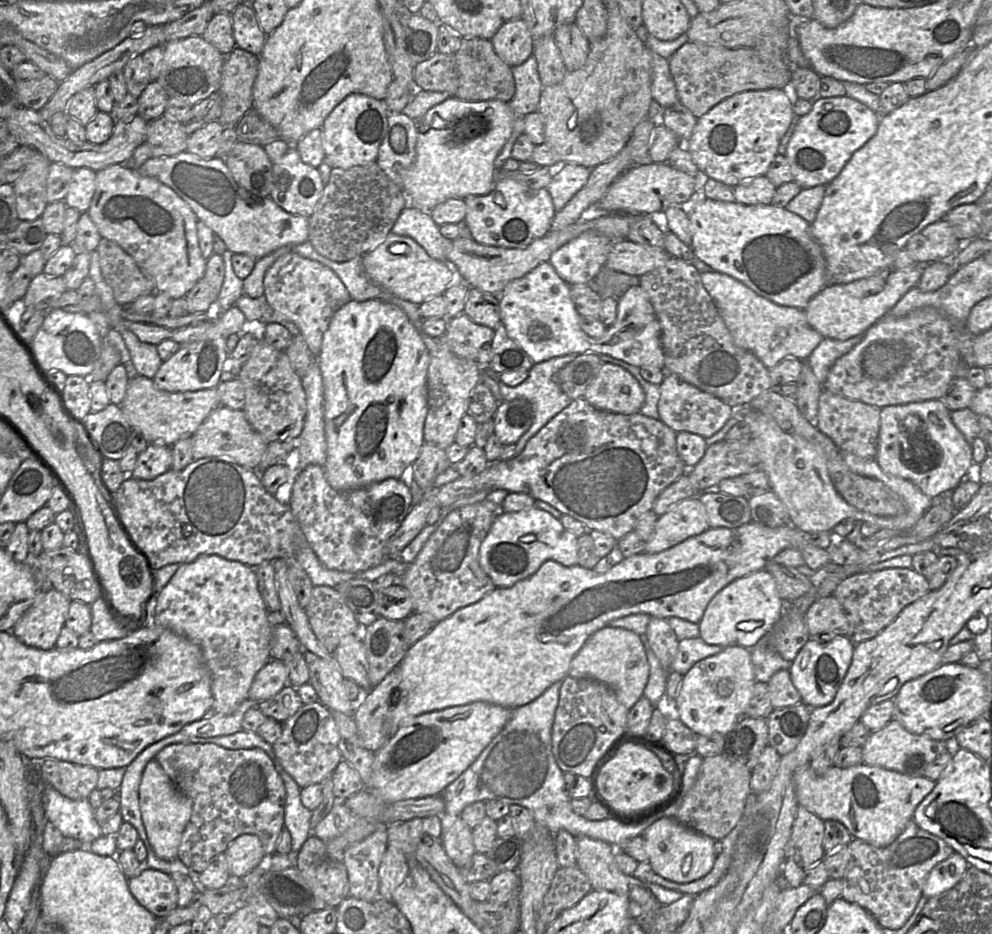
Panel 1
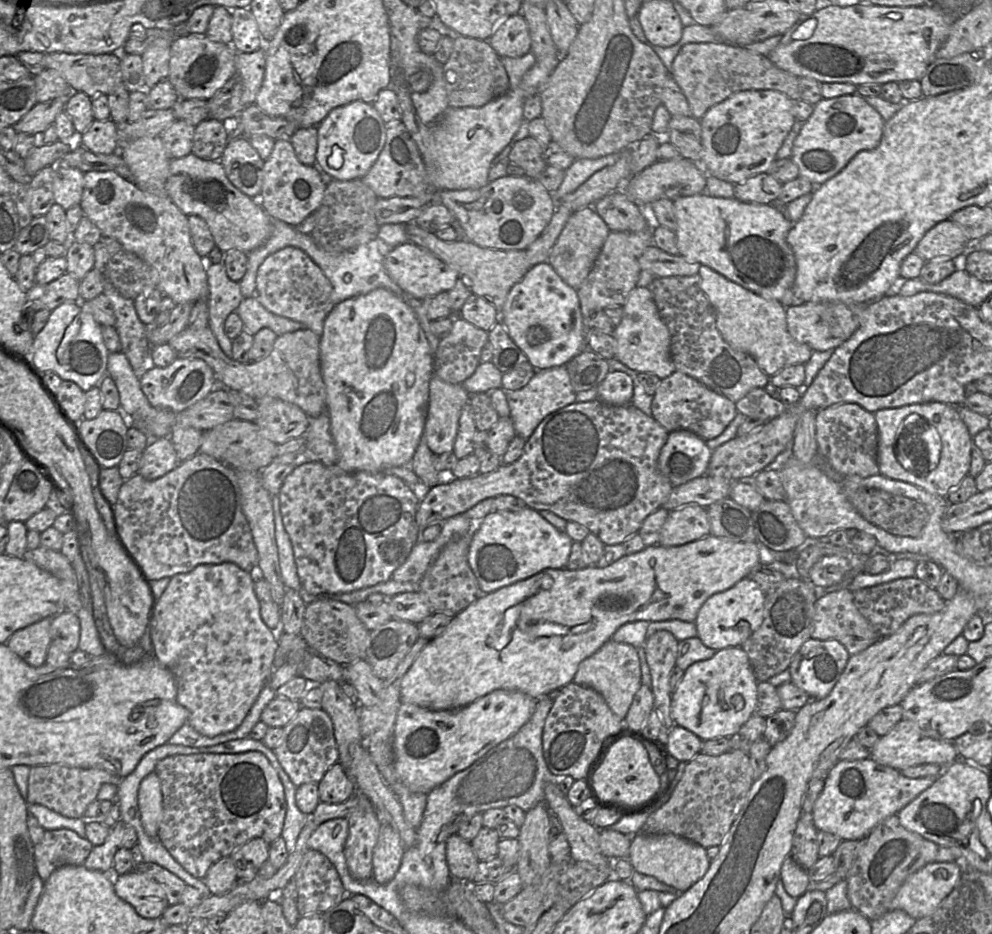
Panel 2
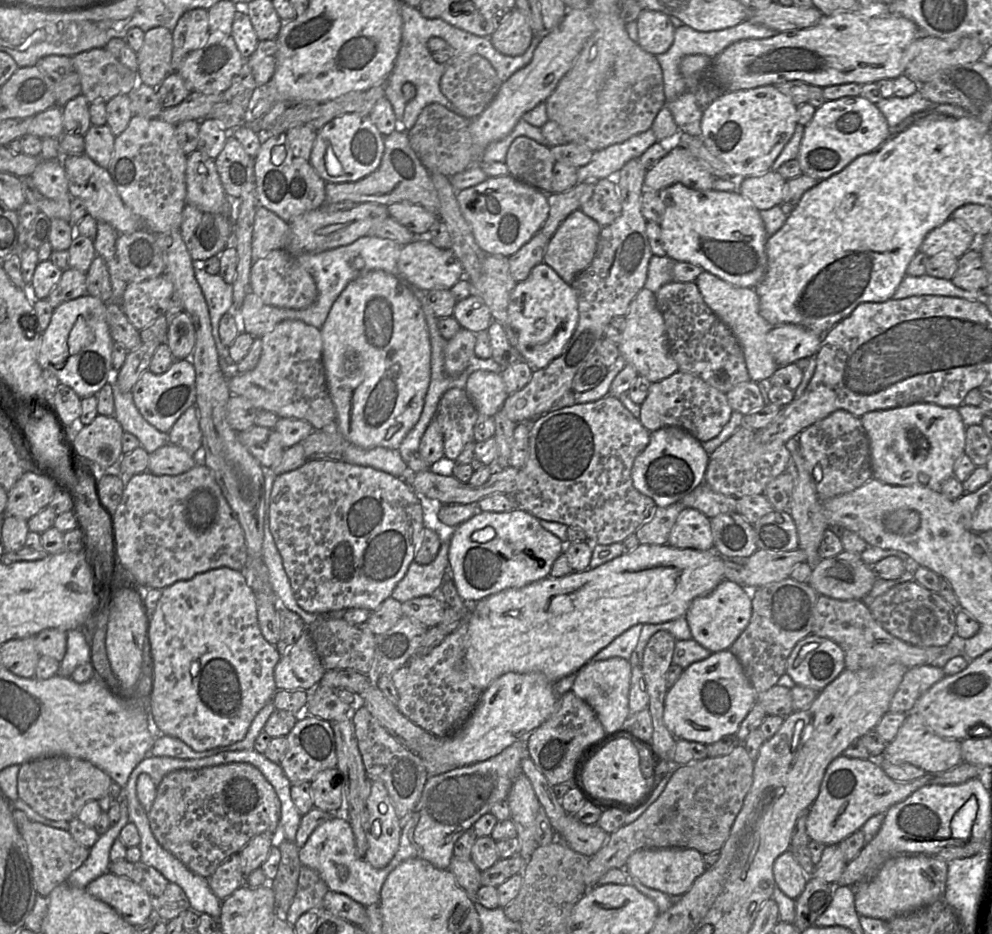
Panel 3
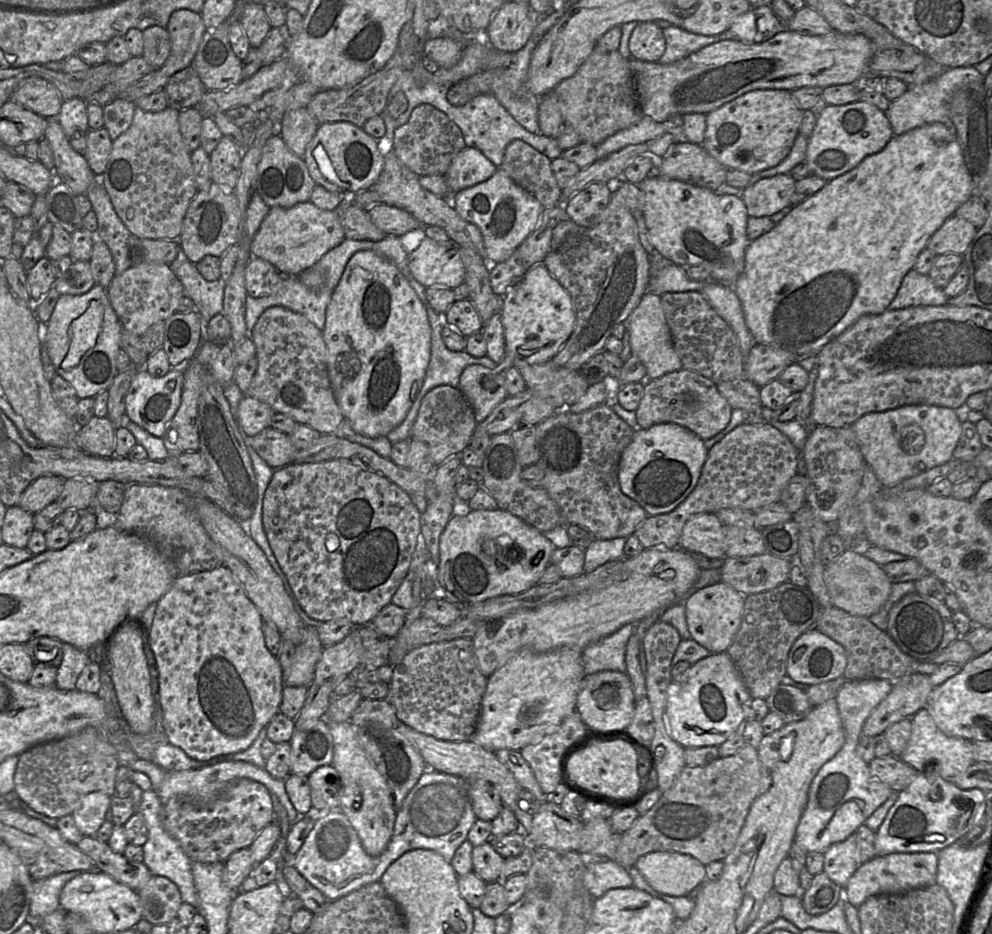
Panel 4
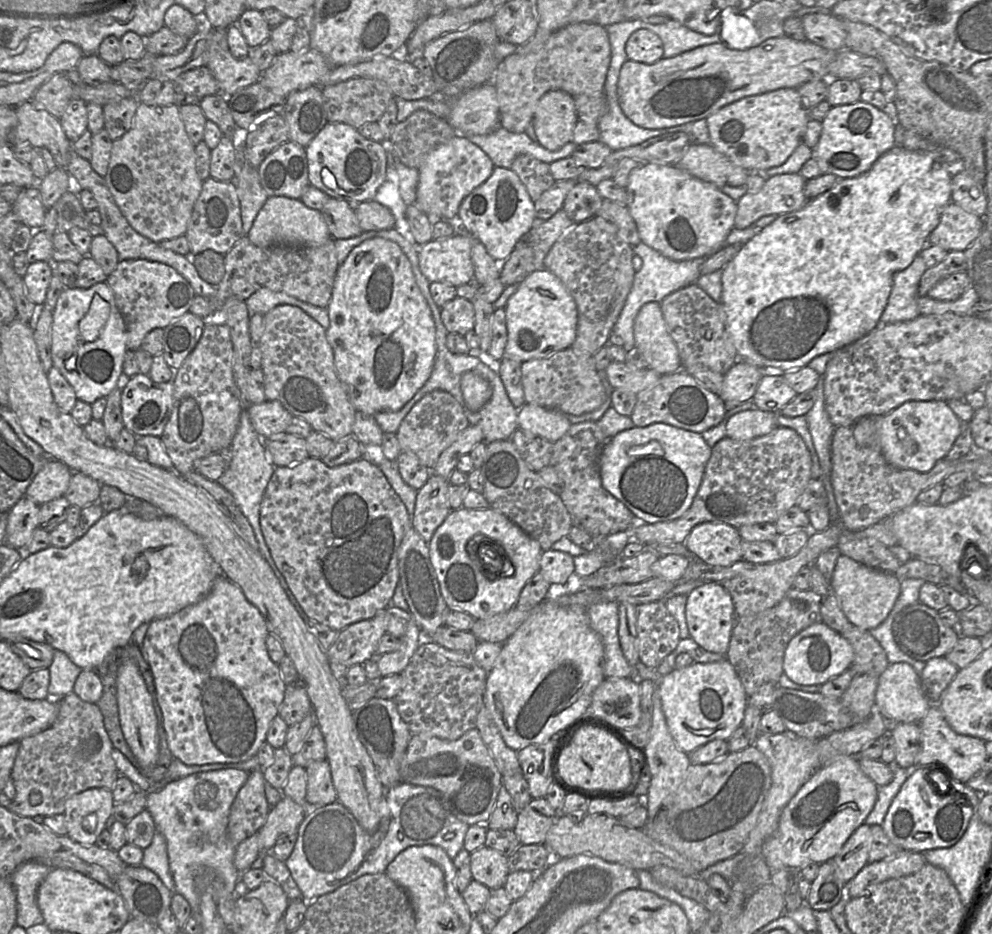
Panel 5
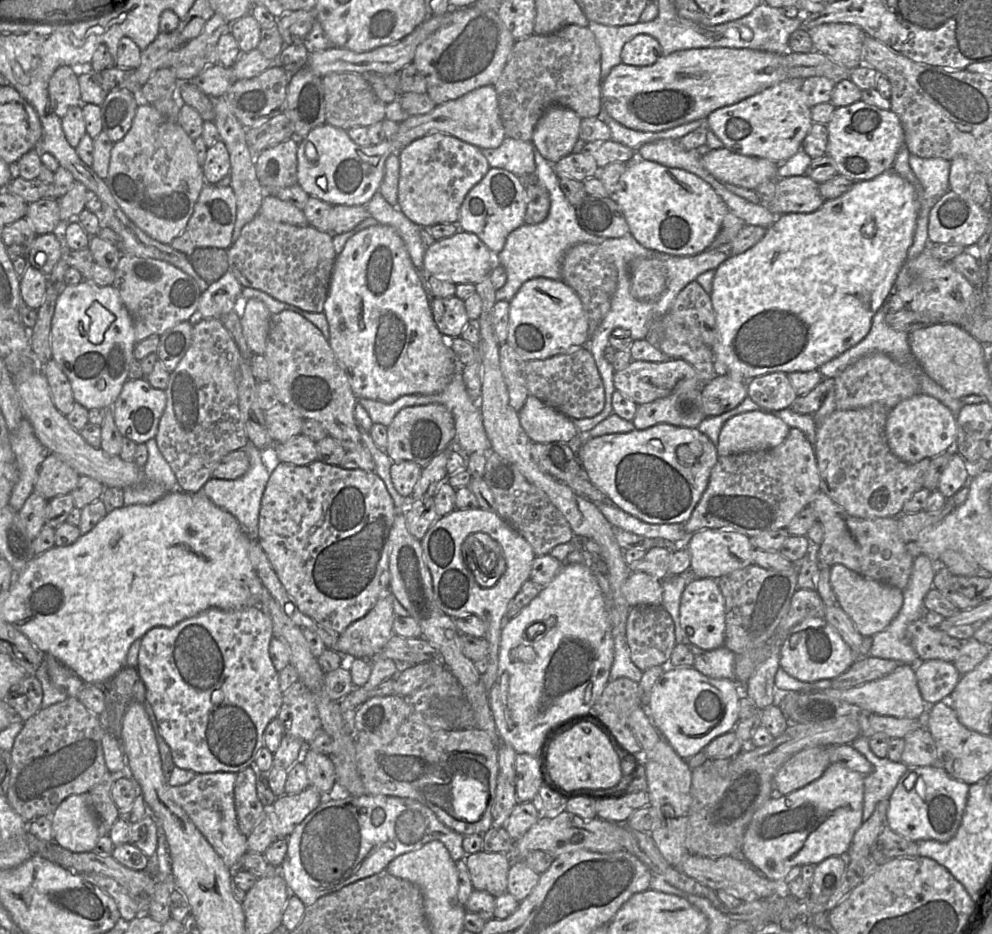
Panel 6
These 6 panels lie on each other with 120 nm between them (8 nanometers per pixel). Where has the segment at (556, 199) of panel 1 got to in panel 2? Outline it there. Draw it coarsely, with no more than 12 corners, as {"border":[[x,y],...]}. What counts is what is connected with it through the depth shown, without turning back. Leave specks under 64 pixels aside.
{"border":[[621,151],[594,159],[576,159],[564,180],[550,192],[558,204],[595,172],[614,164]]}

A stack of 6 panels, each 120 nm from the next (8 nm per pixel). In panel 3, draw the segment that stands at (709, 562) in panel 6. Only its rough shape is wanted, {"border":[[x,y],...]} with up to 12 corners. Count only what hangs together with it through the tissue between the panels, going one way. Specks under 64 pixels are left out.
{"border":[[685,507],[668,544],[714,549],[710,518]]}

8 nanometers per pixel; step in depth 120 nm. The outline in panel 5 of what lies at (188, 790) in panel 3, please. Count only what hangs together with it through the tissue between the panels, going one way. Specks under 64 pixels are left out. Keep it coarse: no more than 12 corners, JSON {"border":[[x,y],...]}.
{"border":[[263,769],[249,772],[229,812],[234,844],[257,833],[271,807]]}

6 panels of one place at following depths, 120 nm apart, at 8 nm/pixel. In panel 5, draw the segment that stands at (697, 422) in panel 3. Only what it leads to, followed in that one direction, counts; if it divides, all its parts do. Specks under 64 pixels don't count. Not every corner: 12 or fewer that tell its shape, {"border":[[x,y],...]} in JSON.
{"border":[[686,371],[639,392],[637,427],[666,423],[701,434],[724,401]]}

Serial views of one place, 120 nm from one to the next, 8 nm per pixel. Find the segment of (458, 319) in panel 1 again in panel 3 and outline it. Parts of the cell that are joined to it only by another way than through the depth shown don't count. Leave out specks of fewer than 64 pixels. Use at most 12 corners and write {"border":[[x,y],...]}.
{"border":[[461,328],[444,348],[444,372],[459,376],[474,355],[476,334]]}

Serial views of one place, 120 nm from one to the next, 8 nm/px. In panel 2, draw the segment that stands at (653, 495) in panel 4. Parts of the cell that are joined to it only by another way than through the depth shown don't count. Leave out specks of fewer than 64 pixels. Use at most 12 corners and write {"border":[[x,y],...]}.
{"border":[[689,431],[668,434],[658,468],[677,487],[705,475],[711,455]]}

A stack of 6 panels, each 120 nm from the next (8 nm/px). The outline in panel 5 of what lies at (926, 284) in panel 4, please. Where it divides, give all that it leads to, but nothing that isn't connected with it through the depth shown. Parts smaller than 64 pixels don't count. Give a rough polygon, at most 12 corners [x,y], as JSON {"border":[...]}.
{"border":[[921,255],[894,275],[879,325],[918,317]]}

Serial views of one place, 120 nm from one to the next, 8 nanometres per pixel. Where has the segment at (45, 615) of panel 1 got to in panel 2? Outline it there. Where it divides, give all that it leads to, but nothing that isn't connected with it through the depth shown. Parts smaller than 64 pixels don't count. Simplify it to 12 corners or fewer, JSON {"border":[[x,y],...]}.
{"border":[[46,617],[15,631],[7,646],[30,666],[44,665],[52,642]]}

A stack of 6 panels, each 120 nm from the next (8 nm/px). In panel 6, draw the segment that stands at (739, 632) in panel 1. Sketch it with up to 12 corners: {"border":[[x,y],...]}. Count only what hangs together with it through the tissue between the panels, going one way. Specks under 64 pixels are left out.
{"border":[[692,577],[679,612],[690,644],[724,646],[725,600],[715,579]]}

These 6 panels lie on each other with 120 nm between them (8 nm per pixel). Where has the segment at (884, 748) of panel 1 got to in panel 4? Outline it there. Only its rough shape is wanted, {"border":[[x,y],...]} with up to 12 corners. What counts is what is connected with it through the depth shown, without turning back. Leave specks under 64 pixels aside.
{"border":[[925,707],[900,760],[950,781],[973,763],[973,741],[946,735]]}

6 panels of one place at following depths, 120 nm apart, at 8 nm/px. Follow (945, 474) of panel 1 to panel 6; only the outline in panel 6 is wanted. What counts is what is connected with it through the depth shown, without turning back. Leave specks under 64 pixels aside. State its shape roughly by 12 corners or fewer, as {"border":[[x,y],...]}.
{"border":[[918,393],[889,411],[888,445],[907,463],[952,450],[957,422]]}

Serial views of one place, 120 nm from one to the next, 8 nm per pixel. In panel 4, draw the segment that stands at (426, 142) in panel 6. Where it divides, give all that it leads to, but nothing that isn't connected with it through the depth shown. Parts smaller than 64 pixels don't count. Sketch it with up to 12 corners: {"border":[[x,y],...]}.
{"border":[[466,146],[444,174],[449,194],[487,180],[497,169]]}

